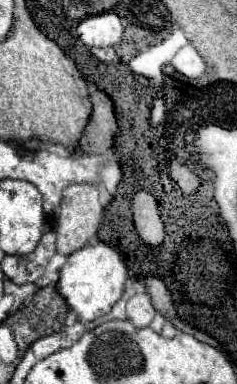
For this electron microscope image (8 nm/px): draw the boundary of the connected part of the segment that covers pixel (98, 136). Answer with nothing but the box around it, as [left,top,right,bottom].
[81,85,117,153]

